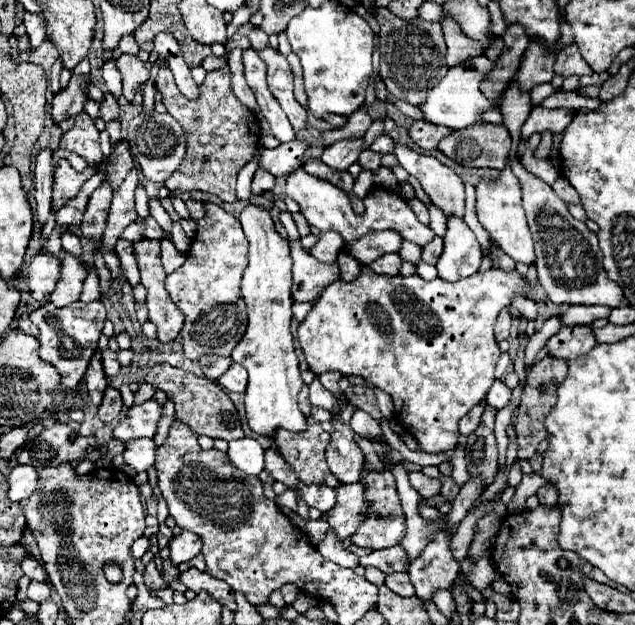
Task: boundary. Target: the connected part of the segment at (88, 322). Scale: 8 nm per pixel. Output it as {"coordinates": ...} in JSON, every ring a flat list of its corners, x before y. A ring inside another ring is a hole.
{"coordinates":[[93,300,90,305,78,301,65,308,57,308,55,304,45,302,41,308,29,314,33,324,39,328,39,356,59,370,59,374,63,376,63,386,75,388,85,376,85,368,93,352,97,350,97,340,101,336,106,316,107,312,101,300]]}

